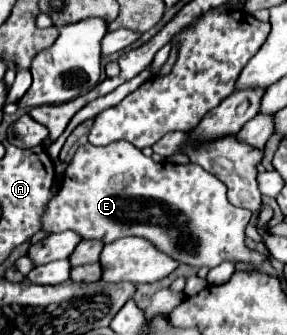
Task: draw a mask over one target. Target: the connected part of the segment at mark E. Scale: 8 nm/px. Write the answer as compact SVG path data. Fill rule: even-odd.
M112 142L110 146L80 146L66 170L66 178L60 184L60 190L50 200L46 214L44 214L44 228L46 232L64 232L74 230L82 238L102 240L110 244L124 236L140 236L150 240L158 250L166 252L174 260L190 266L208 266L214 268L226 260L230 262L250 262L260 264L266 256L252 252L244 244L244 226L252 218L250 210L232 206L226 198L226 186L204 168L196 164L170 164L170 162L154 162L152 158L144 156L138 148L130 142Z

